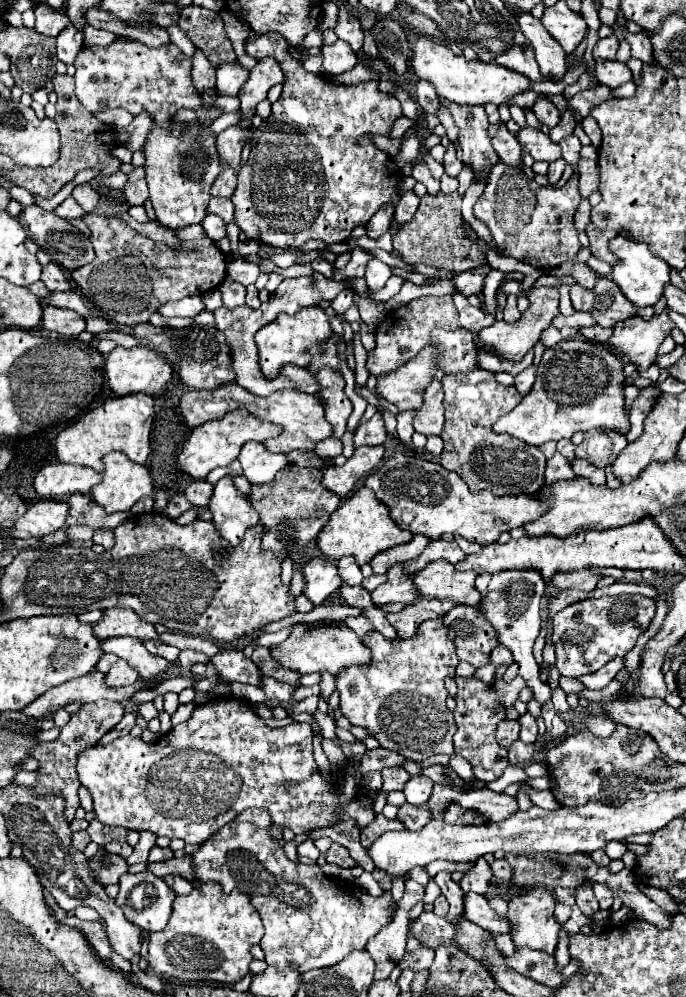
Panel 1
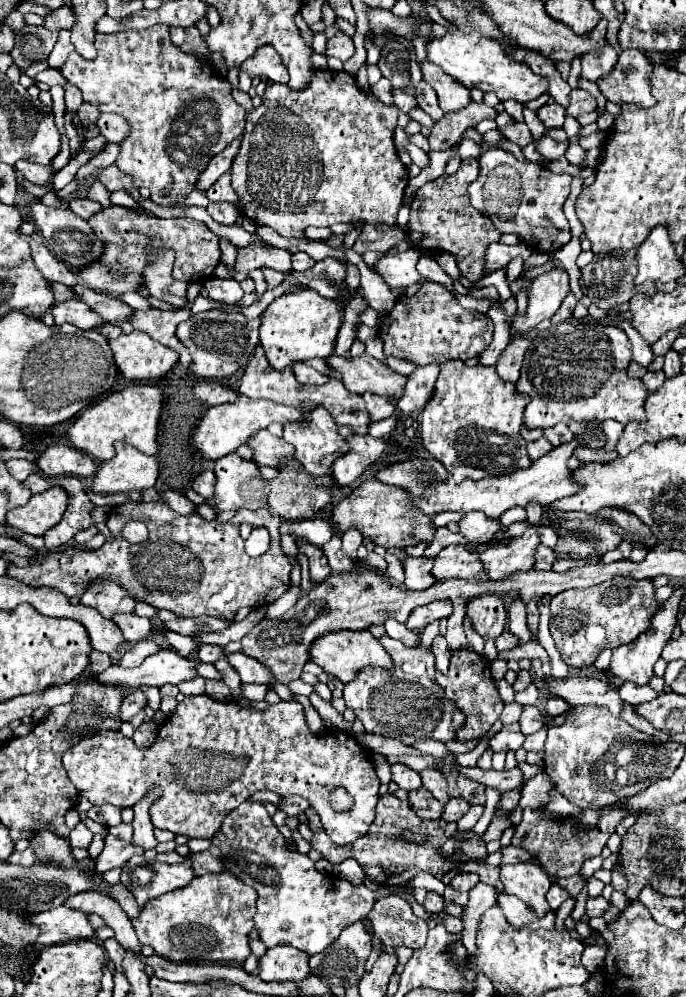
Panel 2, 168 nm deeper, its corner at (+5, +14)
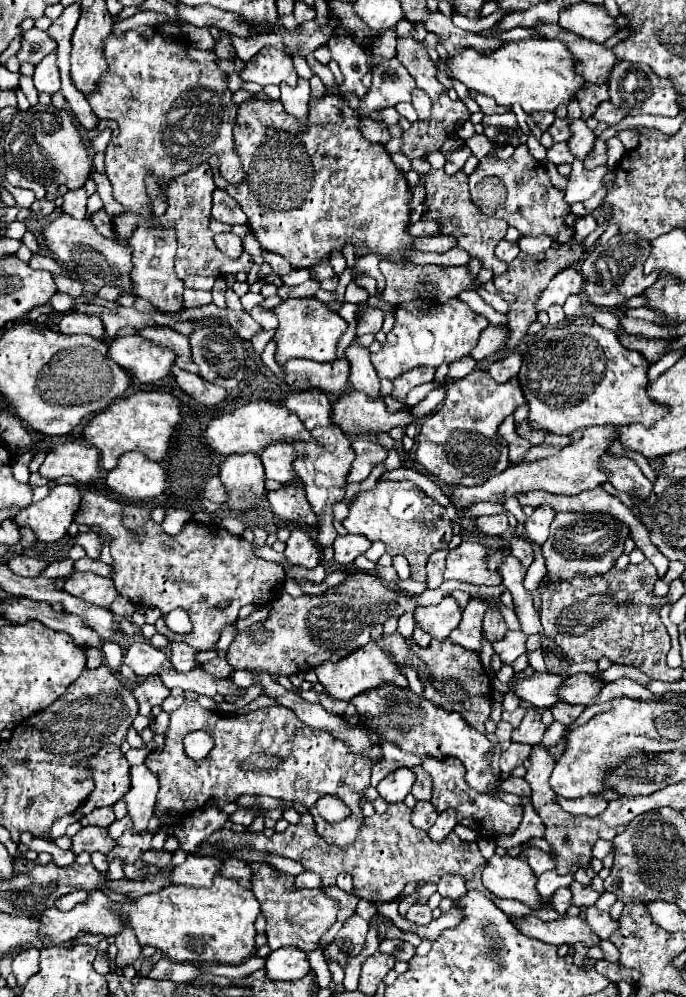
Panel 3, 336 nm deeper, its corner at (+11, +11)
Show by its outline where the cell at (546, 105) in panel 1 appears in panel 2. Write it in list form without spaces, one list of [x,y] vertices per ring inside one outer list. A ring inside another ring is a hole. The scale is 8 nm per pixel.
[[[545,104],[537,110],[537,116],[545,124],[545,128],[561,128],[565,120],[565,110],[559,104]]]

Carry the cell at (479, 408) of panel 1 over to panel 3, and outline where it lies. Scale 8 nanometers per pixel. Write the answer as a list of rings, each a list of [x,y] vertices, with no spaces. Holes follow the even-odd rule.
[[[473,371],[467,377],[447,383],[447,397],[437,413],[427,415],[419,425],[417,435],[417,461],[447,485],[481,485],[489,477],[509,467],[507,447],[503,445],[497,429],[507,415],[525,403],[517,377],[507,383],[497,383],[487,371]]]

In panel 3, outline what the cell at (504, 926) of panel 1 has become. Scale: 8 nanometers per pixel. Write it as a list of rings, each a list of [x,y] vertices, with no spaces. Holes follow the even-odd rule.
[[[523,917],[523,919],[515,919],[517,929],[521,929],[527,937],[535,937],[539,941],[551,943],[555,947],[559,945],[575,945],[575,943],[583,943],[585,947],[595,947],[599,945],[599,937],[589,929],[589,925],[585,921],[581,921],[579,917],[561,917],[559,921],[551,921],[551,923],[543,923],[537,917]]]

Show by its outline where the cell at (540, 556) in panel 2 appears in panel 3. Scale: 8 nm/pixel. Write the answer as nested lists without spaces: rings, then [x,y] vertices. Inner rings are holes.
[[[513,537],[511,543],[509,543],[509,547],[511,547],[511,555],[515,555],[525,569],[533,563],[533,549],[531,549],[531,545],[527,541]]]

